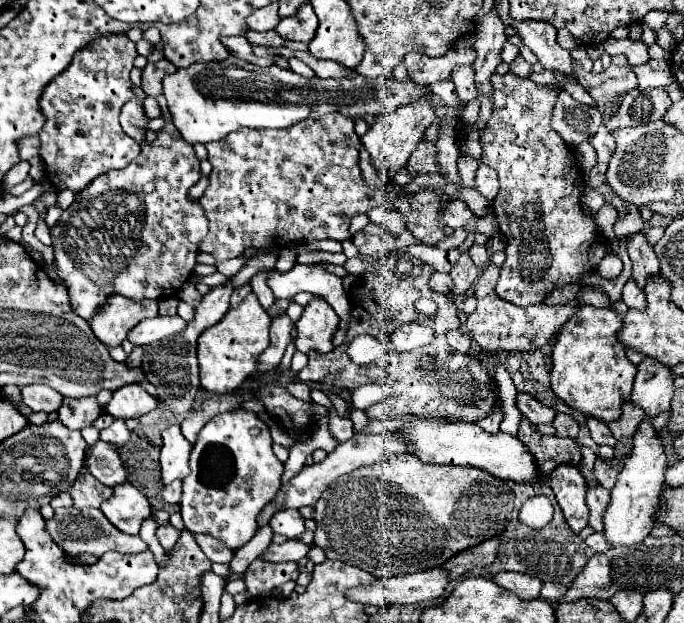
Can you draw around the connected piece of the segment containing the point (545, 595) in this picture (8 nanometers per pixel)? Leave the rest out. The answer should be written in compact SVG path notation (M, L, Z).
M545 584L545 586L543 586L543 590L541 590L541 598L543 598L543 600L549 600L549 602L553 602L553 604L557 604L557 602L565 596L565 592L567 592L567 588L565 588L565 586Z

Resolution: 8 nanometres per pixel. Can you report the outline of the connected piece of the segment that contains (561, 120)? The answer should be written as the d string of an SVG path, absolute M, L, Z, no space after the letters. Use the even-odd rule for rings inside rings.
M565 90L559 92L553 108L553 130L561 134L565 144L577 148L581 142L593 138L603 122L605 114L597 106L581 104Z

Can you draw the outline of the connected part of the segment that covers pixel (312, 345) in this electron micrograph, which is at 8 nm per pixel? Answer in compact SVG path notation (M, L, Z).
M315 298L303 310L301 320L297 322L297 338L295 350L299 352L329 352L332 344L333 333L339 325L339 317L323 298Z

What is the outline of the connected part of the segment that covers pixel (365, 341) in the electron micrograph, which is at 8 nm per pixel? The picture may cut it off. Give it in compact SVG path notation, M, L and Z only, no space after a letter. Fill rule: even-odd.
M357 336L349 344L347 354L355 364L373 364L375 360L379 360L385 354L385 346L379 340L375 340L373 336Z

